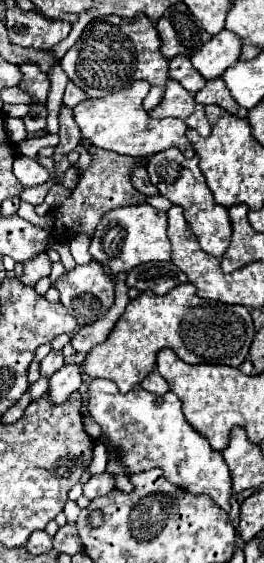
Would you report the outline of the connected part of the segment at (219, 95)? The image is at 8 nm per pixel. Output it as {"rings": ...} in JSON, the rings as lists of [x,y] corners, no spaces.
{"rings":[[[219,78],[219,80],[213,80],[213,82],[207,82],[203,90],[199,90],[195,94],[195,100],[203,106],[207,104],[217,104],[221,108],[225,108],[229,114],[237,116],[237,118],[247,118],[247,110],[237,106],[237,102],[231,98],[225,82]]]}

